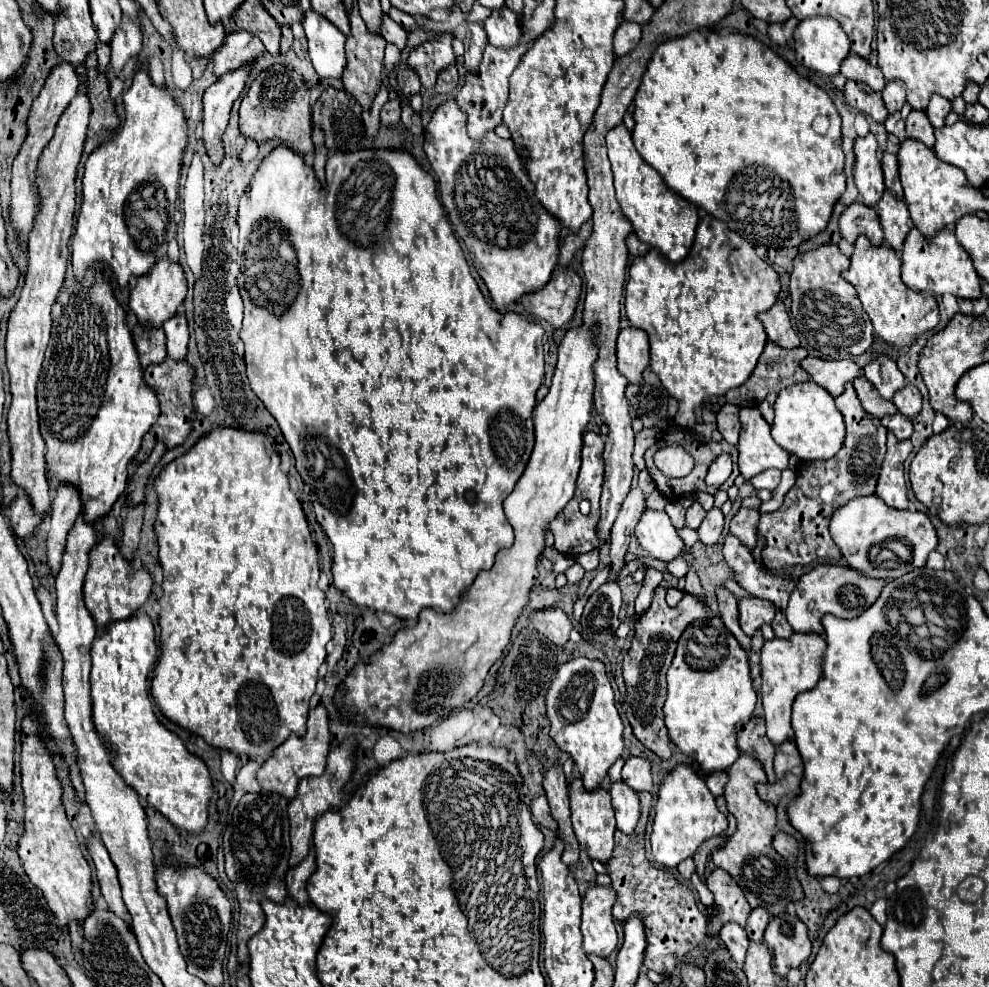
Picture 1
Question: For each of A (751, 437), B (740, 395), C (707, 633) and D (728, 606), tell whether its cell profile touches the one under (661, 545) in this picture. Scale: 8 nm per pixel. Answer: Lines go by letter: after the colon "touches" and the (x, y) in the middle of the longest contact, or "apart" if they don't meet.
A: apart
B: apart
C: apart
D: apart

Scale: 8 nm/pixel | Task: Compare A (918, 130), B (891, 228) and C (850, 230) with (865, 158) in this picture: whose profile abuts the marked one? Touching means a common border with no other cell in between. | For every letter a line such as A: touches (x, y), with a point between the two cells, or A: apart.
A: apart
B: touches (881, 198)
C: touches (866, 203)

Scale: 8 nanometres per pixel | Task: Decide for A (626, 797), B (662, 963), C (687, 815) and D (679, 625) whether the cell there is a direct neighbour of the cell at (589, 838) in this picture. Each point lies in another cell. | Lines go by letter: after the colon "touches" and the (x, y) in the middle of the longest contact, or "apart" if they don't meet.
A: touches (613, 810)
B: touches (613, 847)
C: apart
D: apart

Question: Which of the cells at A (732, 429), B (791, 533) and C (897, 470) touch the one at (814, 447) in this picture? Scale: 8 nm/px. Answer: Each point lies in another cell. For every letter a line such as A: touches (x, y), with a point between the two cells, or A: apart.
A: apart
B: touches (844, 437)
C: apart

